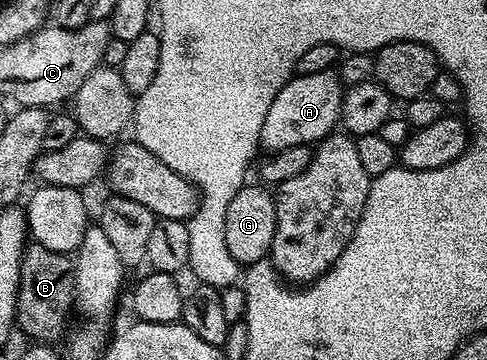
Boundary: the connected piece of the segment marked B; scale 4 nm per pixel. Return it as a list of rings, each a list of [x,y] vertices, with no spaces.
[[[35,242],[24,249],[20,267],[20,285],[16,295],[16,323],[31,339],[36,342],[56,342],[65,335],[74,312],[76,298],[76,274],[74,260],[69,253],[46,250],[46,246]]]

